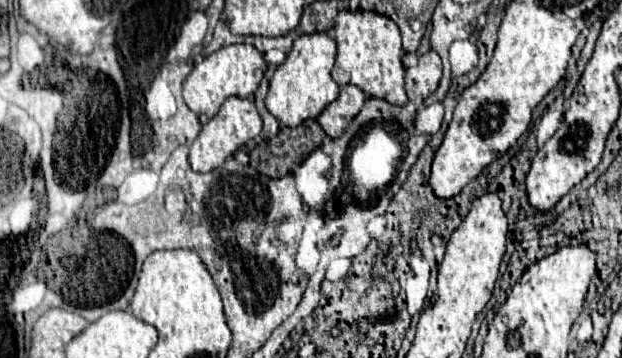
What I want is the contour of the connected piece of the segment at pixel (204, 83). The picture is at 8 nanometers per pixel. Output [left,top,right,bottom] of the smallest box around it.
[183,44,267,118]

